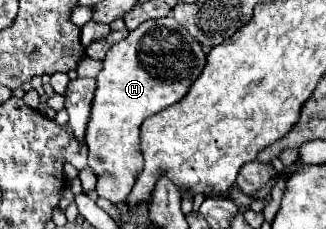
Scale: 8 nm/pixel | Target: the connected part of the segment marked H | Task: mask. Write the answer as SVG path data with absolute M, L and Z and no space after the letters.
M174 17L144 21L130 31L126 39L112 45L102 61L102 71L96 77L96 93L86 125L88 165L94 169L98 183L96 193L112 203L124 203L138 169L142 155L138 149L140 125L150 115L178 103L202 73L206 55L198 41L180 27Z

